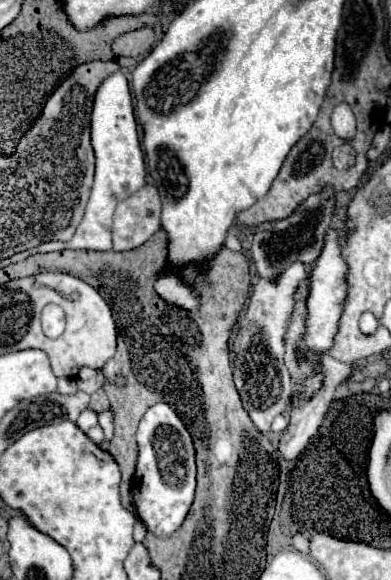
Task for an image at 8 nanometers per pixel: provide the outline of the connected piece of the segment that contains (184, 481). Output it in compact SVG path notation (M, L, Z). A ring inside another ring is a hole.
M156 403L144 413L136 431L136 441L140 449L132 485L136 511L150 533L156 537L170 537L182 525L194 499L196 463L190 433L168 403Z

